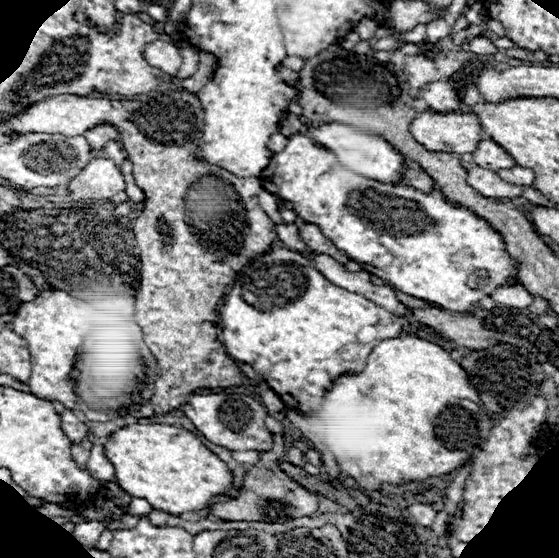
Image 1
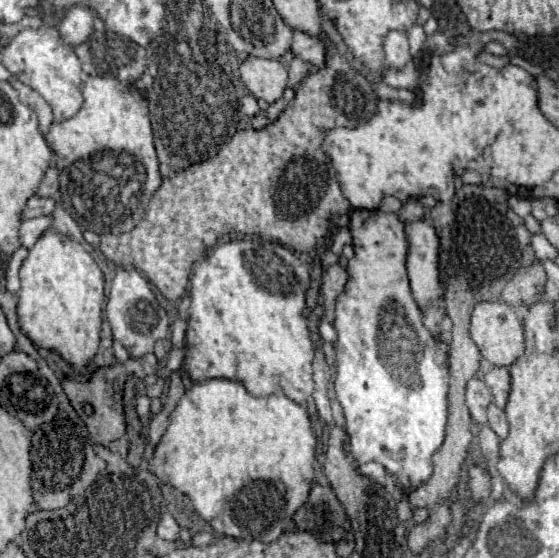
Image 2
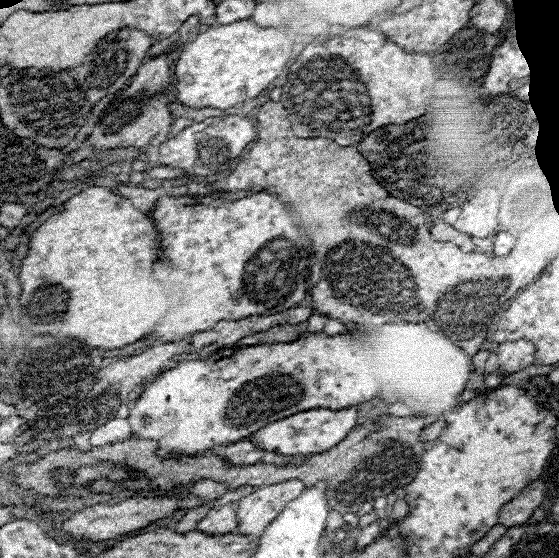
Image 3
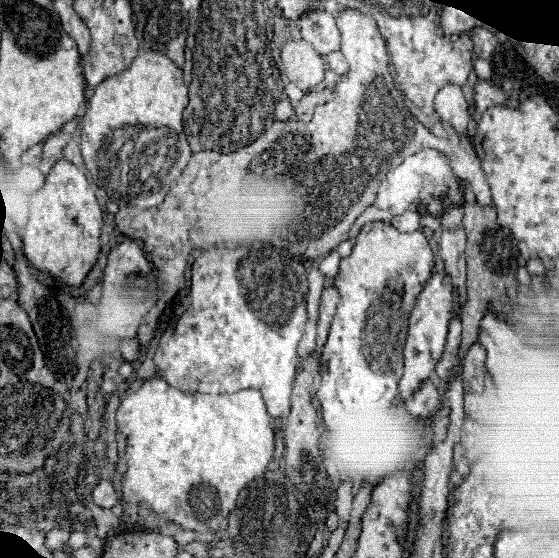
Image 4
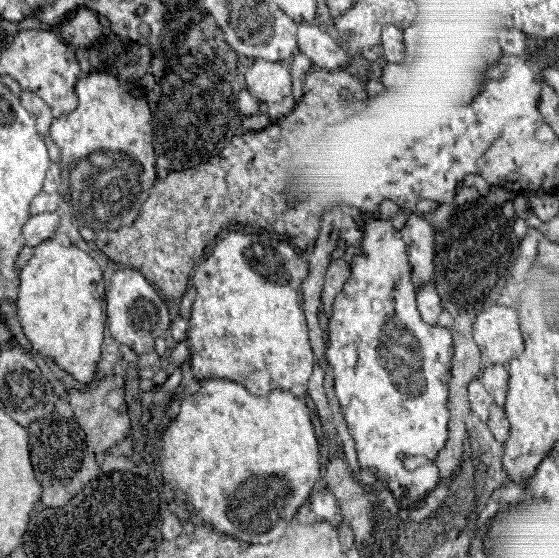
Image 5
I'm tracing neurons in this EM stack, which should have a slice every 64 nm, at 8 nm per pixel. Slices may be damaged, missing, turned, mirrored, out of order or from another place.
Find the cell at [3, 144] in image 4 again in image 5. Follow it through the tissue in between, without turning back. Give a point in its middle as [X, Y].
[9, 160]

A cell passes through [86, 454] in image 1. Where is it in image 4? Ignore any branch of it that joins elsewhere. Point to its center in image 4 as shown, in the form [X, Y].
[32, 157]

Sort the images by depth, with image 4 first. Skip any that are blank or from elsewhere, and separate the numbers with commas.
4, 3, 1, 2, 5

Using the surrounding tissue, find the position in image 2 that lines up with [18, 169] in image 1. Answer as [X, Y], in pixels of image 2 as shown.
[225, 1]

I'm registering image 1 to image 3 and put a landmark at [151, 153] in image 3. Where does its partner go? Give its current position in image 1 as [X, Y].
[278, 459]

